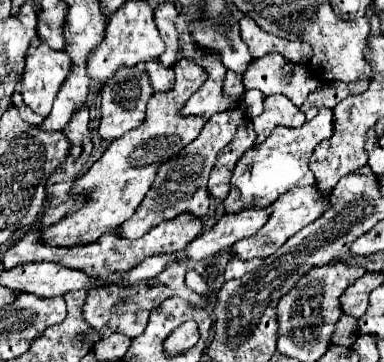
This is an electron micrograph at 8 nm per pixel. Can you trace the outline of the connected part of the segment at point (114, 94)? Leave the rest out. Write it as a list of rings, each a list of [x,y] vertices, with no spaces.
[[[143,66],[137,68],[119,68],[113,80],[107,80],[101,90],[101,124],[99,134],[103,140],[121,138],[125,132],[137,128],[145,120],[145,106],[147,100],[153,96],[153,86],[149,84],[149,74]]]

